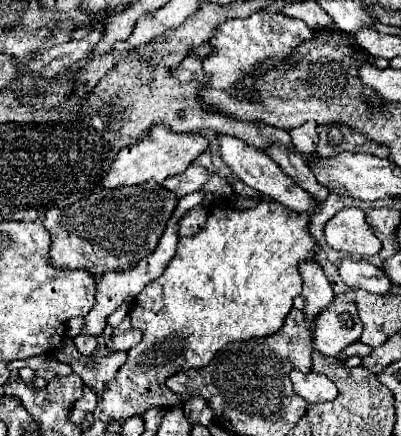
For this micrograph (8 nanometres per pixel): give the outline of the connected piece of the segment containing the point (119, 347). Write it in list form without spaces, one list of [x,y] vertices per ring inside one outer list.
[[[128,330],[124,334],[114,334],[110,337],[109,345],[114,352],[126,352],[142,338],[142,332],[140,330]]]

